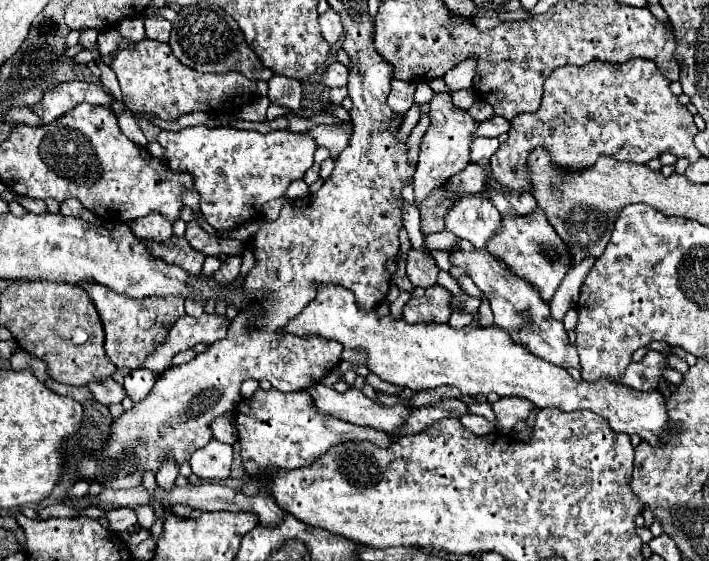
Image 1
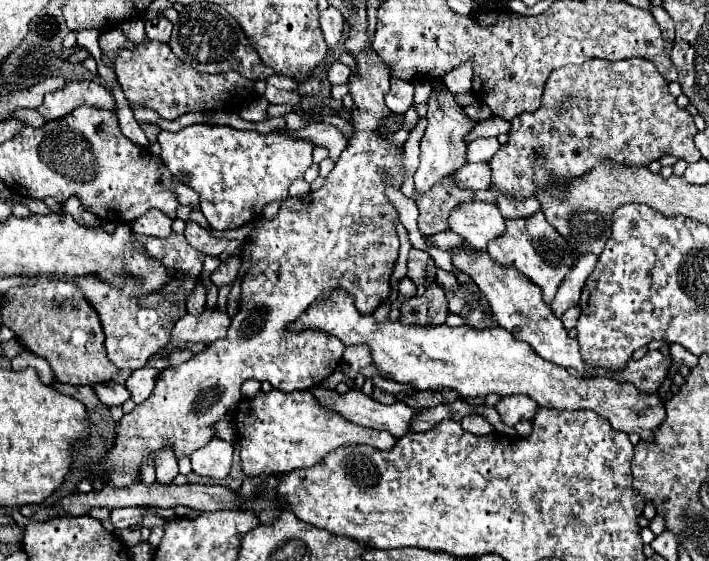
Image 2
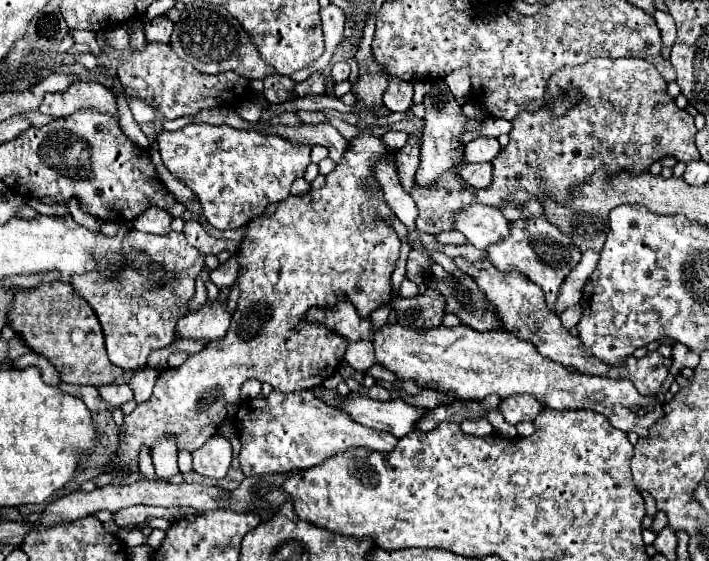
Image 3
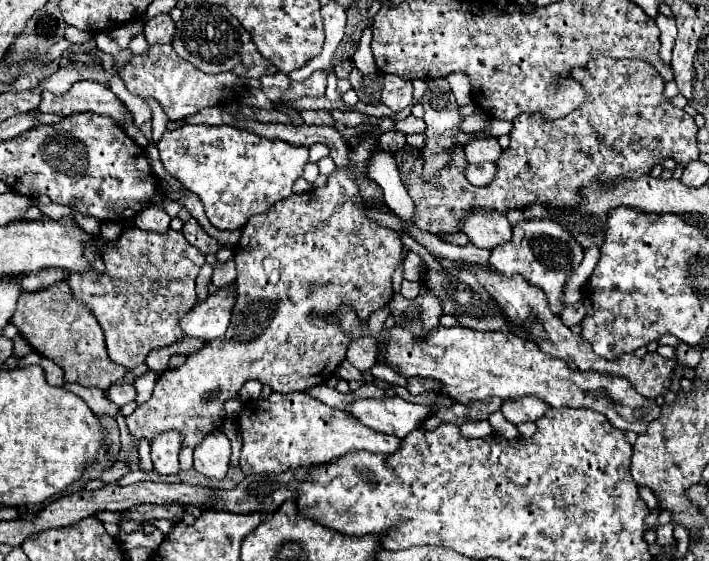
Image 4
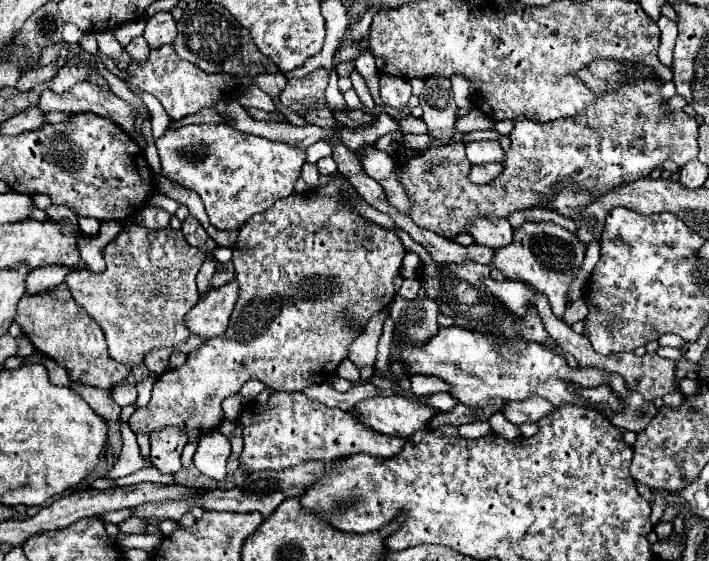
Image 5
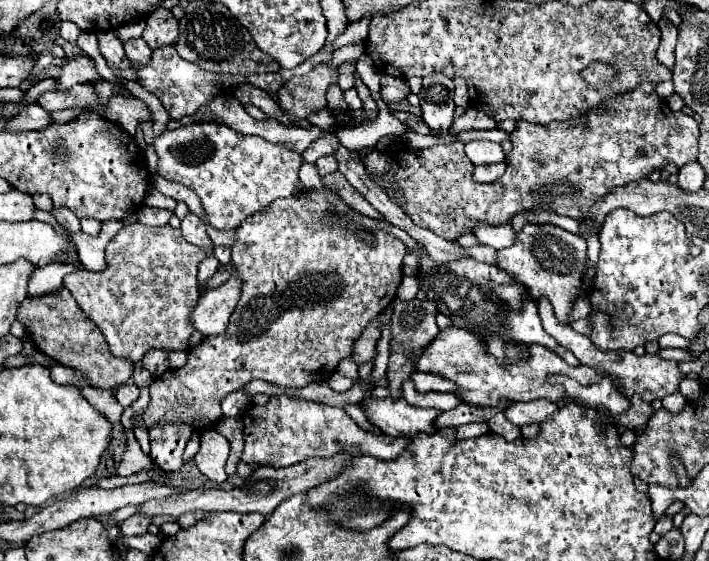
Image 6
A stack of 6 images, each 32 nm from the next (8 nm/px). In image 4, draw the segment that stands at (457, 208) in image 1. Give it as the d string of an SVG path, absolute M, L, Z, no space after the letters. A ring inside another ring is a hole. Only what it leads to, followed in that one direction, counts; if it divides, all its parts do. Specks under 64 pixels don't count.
M472 212L464 224L460 226L464 234L476 244L478 248L496 248L506 244L512 236L512 226L508 224L506 216L498 216L496 212Z

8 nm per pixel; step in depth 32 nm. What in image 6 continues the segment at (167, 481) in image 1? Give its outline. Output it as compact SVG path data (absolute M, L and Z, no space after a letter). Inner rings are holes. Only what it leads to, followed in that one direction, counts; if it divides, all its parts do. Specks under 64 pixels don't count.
M156 424L150 428L150 458L166 472L174 472L182 466L184 446L192 434L190 424Z

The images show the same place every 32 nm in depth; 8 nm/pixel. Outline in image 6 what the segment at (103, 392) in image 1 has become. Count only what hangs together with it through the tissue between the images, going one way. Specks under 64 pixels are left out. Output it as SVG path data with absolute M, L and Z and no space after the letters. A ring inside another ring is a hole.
M124 384L124 386L120 386L120 388L116 390L116 400L118 400L124 408L128 408L128 406L138 398L138 394L140 394L140 388L138 388L136 384Z

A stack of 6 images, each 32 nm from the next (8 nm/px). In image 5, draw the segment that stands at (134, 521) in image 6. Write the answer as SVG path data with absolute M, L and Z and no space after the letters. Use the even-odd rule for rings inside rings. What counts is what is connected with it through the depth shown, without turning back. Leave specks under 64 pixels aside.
M130 516L122 524L118 524L120 532L124 532L124 534L144 534L146 526L148 526L148 522L142 518L136 518L136 516Z

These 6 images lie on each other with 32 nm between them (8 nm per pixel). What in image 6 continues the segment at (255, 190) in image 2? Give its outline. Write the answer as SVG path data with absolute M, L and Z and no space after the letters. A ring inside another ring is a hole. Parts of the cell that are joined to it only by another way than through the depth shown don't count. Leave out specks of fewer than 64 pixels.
M196 122L166 130L152 142L158 154L158 174L194 190L204 206L206 222L218 230L234 230L246 216L266 208L276 198L296 194L300 154L260 136L238 134L216 122Z

